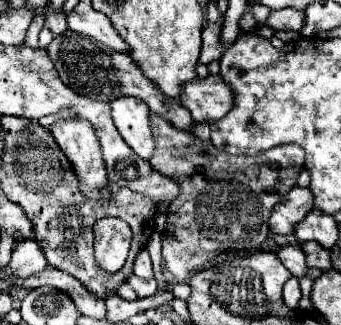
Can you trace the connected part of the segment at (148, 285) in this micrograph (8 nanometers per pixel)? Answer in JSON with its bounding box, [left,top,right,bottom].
[128,276,156,298]

